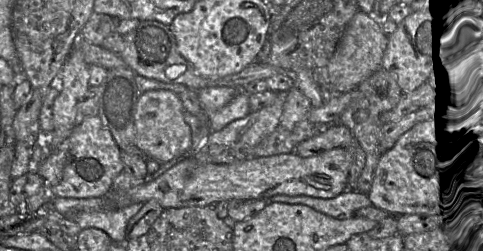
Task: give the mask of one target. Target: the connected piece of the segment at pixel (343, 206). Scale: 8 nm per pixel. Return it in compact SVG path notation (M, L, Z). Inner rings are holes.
M346 189L332 198L321 198L309 195L274 195L267 200L269 202L284 202L290 204L305 204L313 209L337 219L348 219L364 207L372 205L366 193Z

